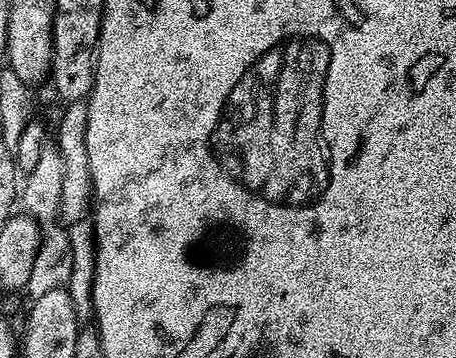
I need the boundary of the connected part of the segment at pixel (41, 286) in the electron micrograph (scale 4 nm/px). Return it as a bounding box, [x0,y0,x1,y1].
[19,143,72,300]

